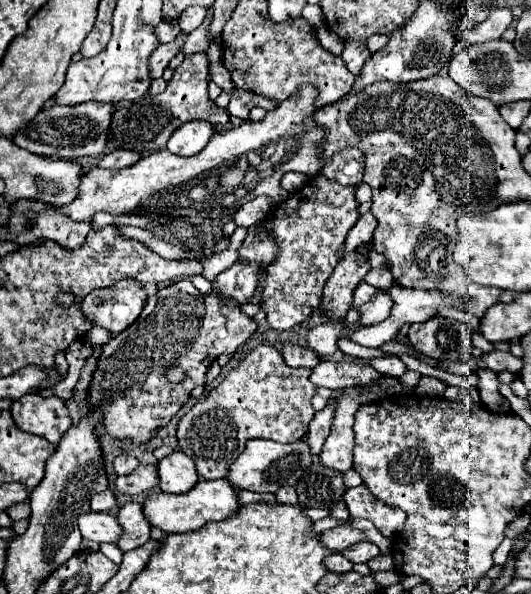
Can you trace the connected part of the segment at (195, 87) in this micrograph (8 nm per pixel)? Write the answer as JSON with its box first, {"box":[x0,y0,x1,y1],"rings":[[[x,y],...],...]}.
{"box":[107,54,229,154],"rings":[[[191,54],[185,56],[181,66],[175,70],[173,80],[167,84],[165,92],[151,98],[145,96],[141,102],[135,102],[131,108],[117,108],[111,118],[109,126],[109,140],[107,140],[107,152],[127,148],[139,154],[151,154],[155,150],[165,148],[171,134],[189,120],[207,120],[211,124],[227,124],[229,114],[227,110],[221,110],[215,102],[207,96],[207,82],[209,82],[209,70],[207,70],[207,56],[205,54]]]}

